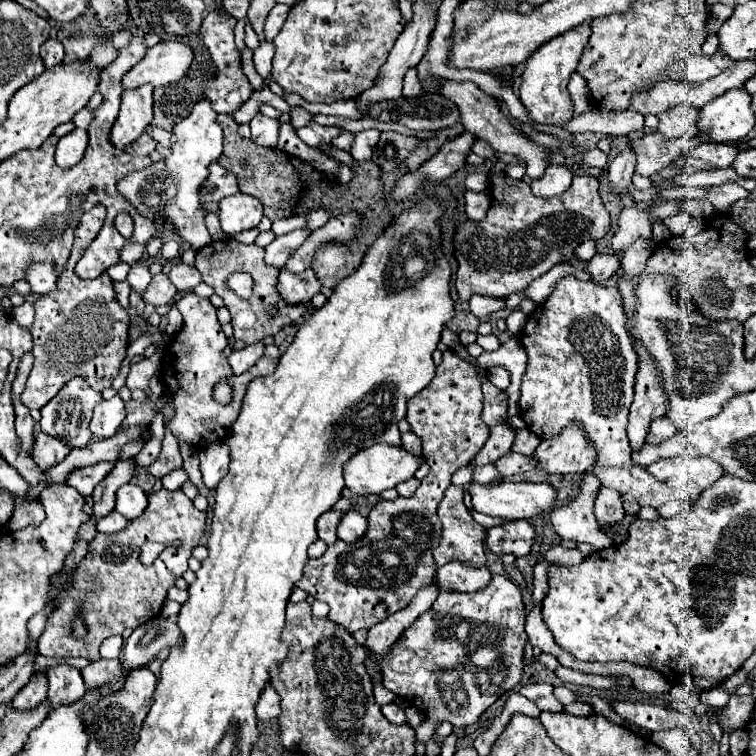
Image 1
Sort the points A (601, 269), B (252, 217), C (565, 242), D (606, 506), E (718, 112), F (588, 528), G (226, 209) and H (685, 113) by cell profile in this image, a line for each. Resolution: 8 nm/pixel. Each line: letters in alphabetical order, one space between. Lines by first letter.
A
B G
C
D
E
F
H

